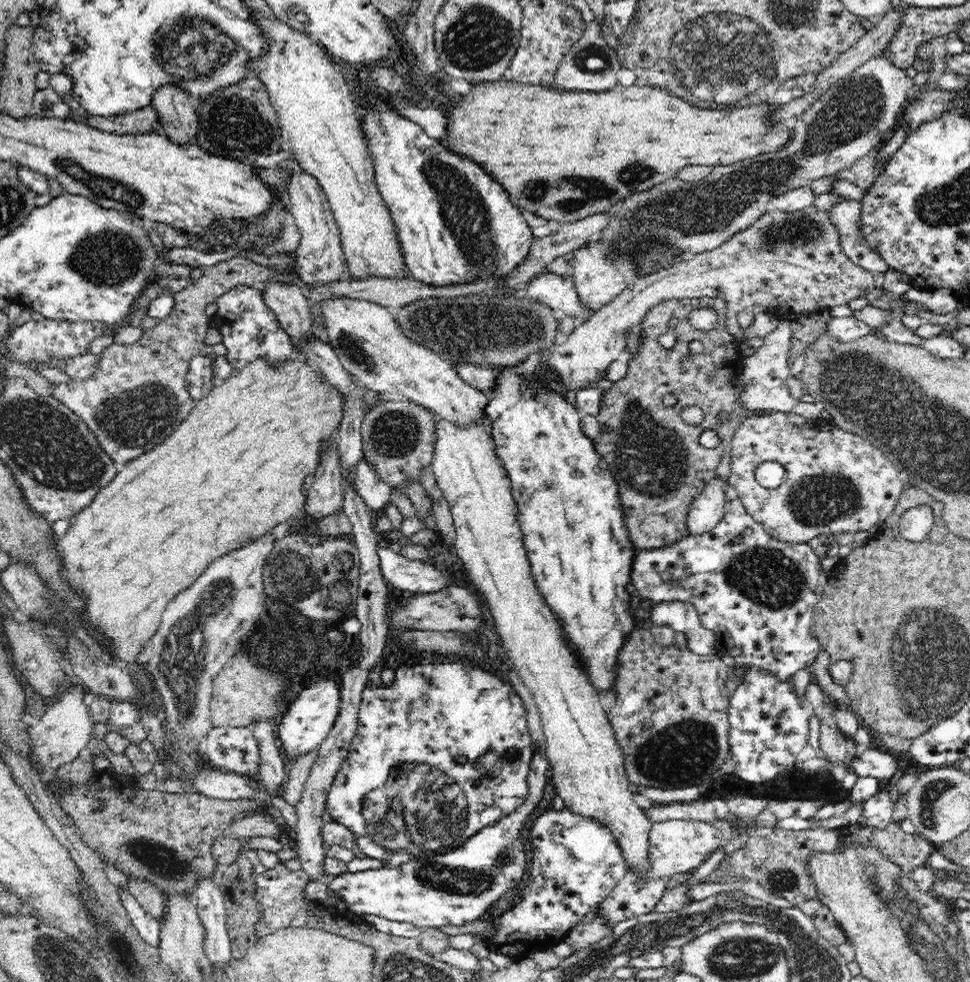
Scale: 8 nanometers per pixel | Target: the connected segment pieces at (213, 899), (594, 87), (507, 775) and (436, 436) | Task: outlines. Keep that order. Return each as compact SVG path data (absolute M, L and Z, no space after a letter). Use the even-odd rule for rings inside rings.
M213 881L202 882L196 890L195 903L199 919L205 928L204 954L216 965L223 965L228 959L232 959L232 942L227 910L218 885Z
M593 21L587 26L583 37L575 42L564 55L560 67L552 82L552 90L556 92L604 92L611 90L617 84L617 72L620 64L617 59L617 51L608 47L606 40L599 33L597 22Z
M429 663L413 665L411 667L400 666L395 672L395 681L392 686L373 686L370 684L364 690L362 704L359 710L358 726L356 734L351 742L350 750L346 755L342 768L336 774L336 782L332 786L330 798L328 798L328 813L334 822L348 826L358 836L358 853L366 857L385 860L388 866L398 866L415 858L428 858L433 854L444 854L456 848L464 846L464 842L476 835L484 826L498 822L505 814L510 814L515 808L524 804L528 793L528 776L532 762L535 761L536 750L528 733L528 712L522 696L518 690L500 676L480 668L471 668L462 663ZM509 748L518 748L522 751L522 760L514 766L506 764L504 760L488 765L477 764L482 758L486 758L488 752L502 756Z
M385 399L378 408L364 415L361 431L365 463L379 480L385 482L393 491L405 493L412 484L422 484L422 476L426 476L432 470L436 458L436 444L440 440L439 417L425 406Z

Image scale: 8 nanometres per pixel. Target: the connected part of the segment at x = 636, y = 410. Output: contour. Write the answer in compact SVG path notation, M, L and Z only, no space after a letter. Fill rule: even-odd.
M718 298L662 302L644 320L642 327L646 332L647 340L640 357L630 360L628 378L616 382L612 390L604 393L600 414L596 418L601 424L601 434L593 441L593 445L618 484L625 523L630 531L632 543L642 550L664 547L686 536L685 514L691 500L700 492L705 482L716 475L720 454L726 447L731 446L736 428L748 418L748 412L744 412L735 404L741 389L738 382L743 357L736 342L724 334L724 305ZM700 308L715 312L718 326L707 331L694 328L690 324L689 316L692 310L700 310ZM694 342L702 344L702 352L692 352L690 346ZM666 394L674 394L678 397L679 402L674 408L663 405L662 400ZM688 406L698 406L703 410L705 419L702 424L692 426L680 417L682 408ZM721 410L730 411L732 417L726 426L718 424L716 418ZM706 430L712 430L718 436L718 445L714 448L706 448L700 442L700 436Z

